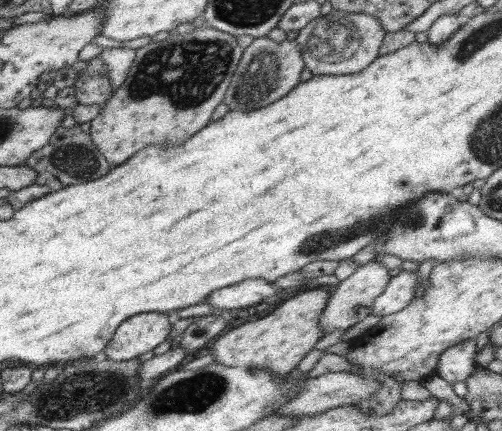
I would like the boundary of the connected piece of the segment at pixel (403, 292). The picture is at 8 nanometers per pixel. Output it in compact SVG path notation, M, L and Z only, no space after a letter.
M403 271L388 281L386 289L374 300L374 315L390 315L402 311L413 299L417 290L418 273Z

